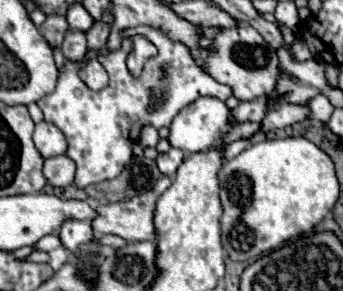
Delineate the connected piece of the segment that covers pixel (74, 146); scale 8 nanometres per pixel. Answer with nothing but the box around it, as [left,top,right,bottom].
[38,29,232,189]

